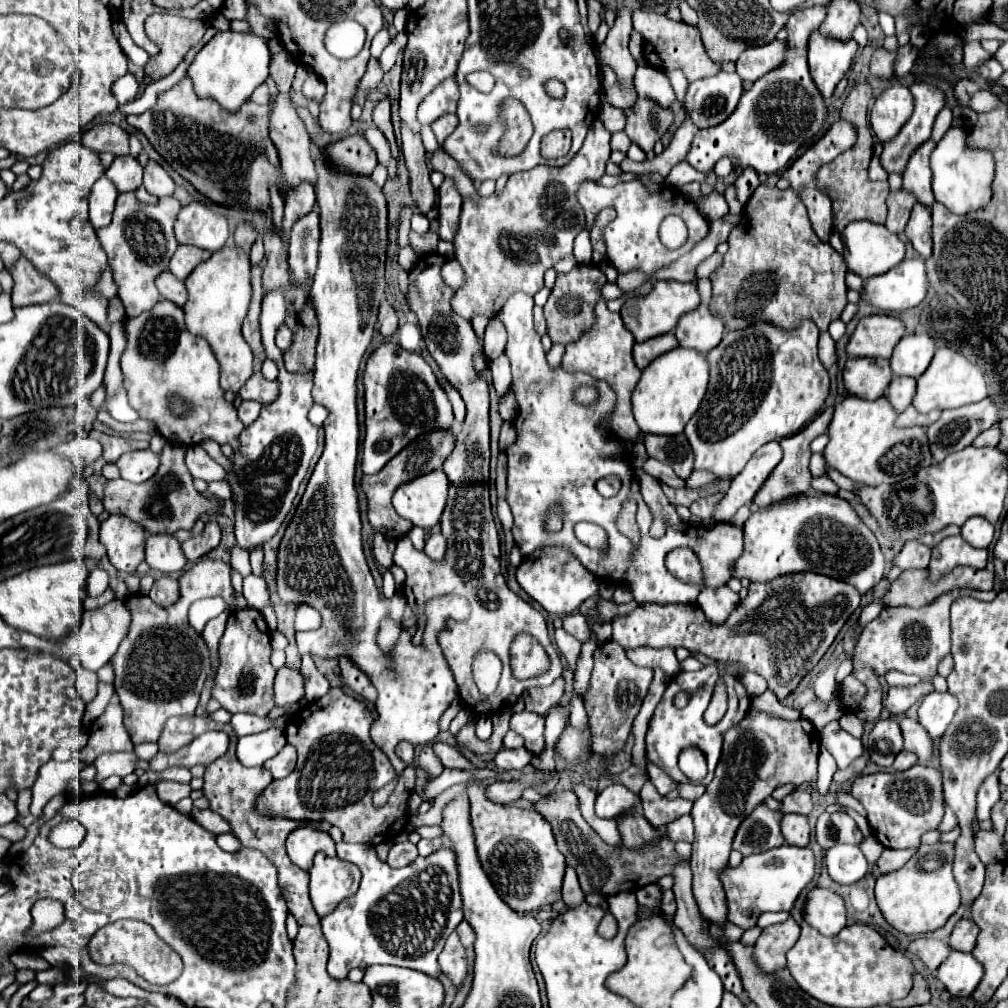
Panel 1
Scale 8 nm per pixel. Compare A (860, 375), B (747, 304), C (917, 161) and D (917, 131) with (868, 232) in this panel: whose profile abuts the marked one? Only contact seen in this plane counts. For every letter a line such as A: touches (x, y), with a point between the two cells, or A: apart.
A: apart
B: touches (844, 262)
C: apart
D: apart

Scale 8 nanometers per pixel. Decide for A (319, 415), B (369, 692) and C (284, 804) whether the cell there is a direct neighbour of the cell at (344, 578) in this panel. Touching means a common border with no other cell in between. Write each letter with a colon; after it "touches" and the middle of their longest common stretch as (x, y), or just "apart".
A: touches (326, 409)
B: touches (364, 673)
C: touches (384, 753)

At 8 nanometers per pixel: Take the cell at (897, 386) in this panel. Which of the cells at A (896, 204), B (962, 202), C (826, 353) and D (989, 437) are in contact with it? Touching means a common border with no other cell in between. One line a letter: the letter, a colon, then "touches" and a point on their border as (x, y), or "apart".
A: apart
B: apart
C: apart
D: apart

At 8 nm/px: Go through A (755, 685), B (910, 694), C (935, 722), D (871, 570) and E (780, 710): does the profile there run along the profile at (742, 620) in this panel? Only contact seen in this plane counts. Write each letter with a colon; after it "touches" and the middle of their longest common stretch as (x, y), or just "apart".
A: touches (758, 675)
B: apart
C: apart
D: touches (816, 573)
E: touches (775, 695)

